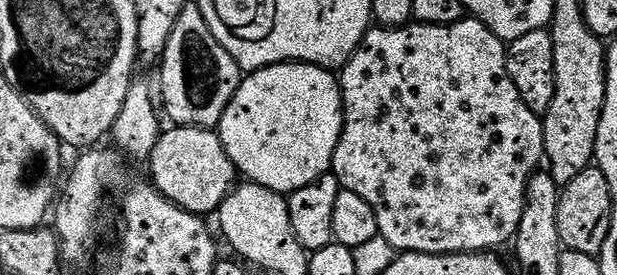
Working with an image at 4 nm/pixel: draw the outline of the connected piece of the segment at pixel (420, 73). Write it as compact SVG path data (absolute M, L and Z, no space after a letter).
M464 16L452 24L424 24L413 20L405 26L371 25L352 52L352 56L340 67L338 87L342 89L342 131L332 152L330 170L336 176L339 187L356 192L370 205L376 216L378 237L388 240L396 252L428 252L429 254L467 254L473 250L497 251L511 241L520 224L520 212L524 208L526 185L530 175L539 169L543 161L542 119L520 100L512 76L506 67L506 43L496 37L484 23L473 16Z

